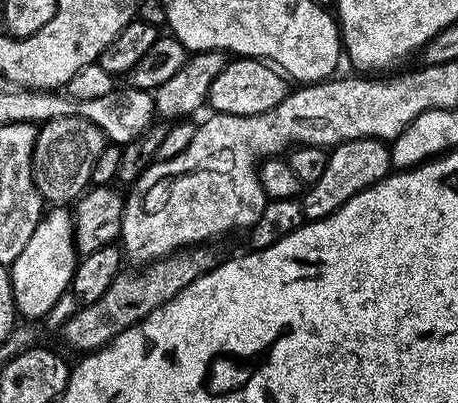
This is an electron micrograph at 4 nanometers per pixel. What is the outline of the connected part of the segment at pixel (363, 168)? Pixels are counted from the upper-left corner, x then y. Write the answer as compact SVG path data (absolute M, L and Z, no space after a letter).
M376 137L342 141L333 146L329 150L330 158L328 167L324 167L324 175L320 175L320 179L316 179L316 183L301 194L303 218L307 222L322 221L340 207L344 207L348 199L360 195L360 191L389 177L392 172L390 150L391 146L387 142L380 141Z

